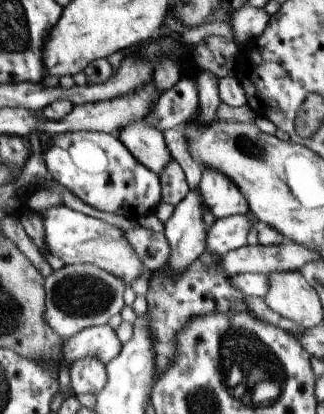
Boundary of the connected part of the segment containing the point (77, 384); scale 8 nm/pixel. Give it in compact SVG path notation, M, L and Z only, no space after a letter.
M83 357L70 364L69 374L73 393L77 397L85 393L96 396L108 380L106 365L95 357Z

